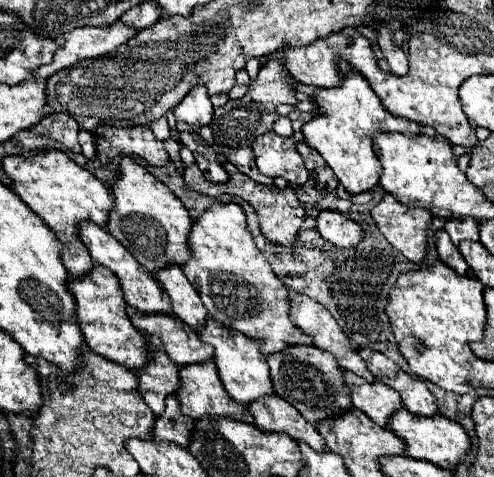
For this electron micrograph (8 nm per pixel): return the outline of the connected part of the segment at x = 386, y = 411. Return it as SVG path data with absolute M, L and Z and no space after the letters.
M343 370L343 380L351 390L351 404L383 428L387 428L389 418L403 406L401 396L383 382L367 382L347 370Z

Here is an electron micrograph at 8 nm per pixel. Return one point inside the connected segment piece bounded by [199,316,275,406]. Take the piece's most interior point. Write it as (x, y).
(242, 368)

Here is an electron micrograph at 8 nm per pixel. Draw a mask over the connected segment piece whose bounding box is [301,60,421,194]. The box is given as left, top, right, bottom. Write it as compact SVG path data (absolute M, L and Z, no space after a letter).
M337 60L337 68L341 74L341 84L335 88L317 88L311 96L317 104L319 116L311 118L303 124L301 132L305 144L317 150L329 168L335 172L339 182L345 186L349 194L361 194L371 190L381 176L381 164L373 152L373 138L379 132L399 132L399 134L419 134L419 124L397 118L387 112L379 100L379 96L371 90L369 82L355 72L345 60Z

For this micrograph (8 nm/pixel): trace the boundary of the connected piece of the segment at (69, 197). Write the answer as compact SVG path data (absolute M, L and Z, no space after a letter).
M55 148L37 154L11 154L5 156L1 164L19 198L55 232L57 240L61 242L61 262L65 264L69 276L73 278L89 272L93 268L93 260L85 250L83 242L79 240L77 224L81 220L93 220L99 226L105 226L113 208L111 190L103 182L99 182L89 170L77 166L65 152Z

